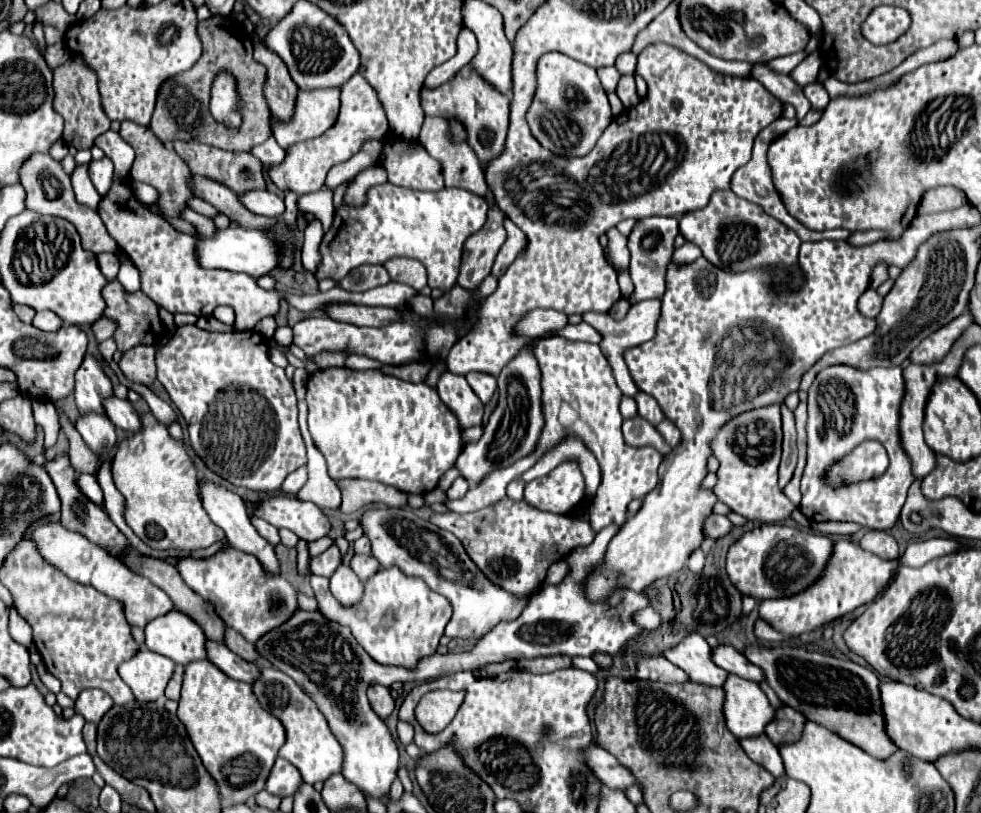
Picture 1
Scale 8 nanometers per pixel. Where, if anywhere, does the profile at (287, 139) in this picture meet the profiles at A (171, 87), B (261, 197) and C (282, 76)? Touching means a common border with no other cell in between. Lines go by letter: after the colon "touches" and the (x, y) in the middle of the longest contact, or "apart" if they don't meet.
A: touches (270, 125)
B: apart
C: touches (292, 111)

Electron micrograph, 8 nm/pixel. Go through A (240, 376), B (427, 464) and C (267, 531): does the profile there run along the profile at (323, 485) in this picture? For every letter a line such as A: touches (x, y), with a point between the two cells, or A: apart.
A: touches (299, 428)
B: touches (315, 444)
C: apart

